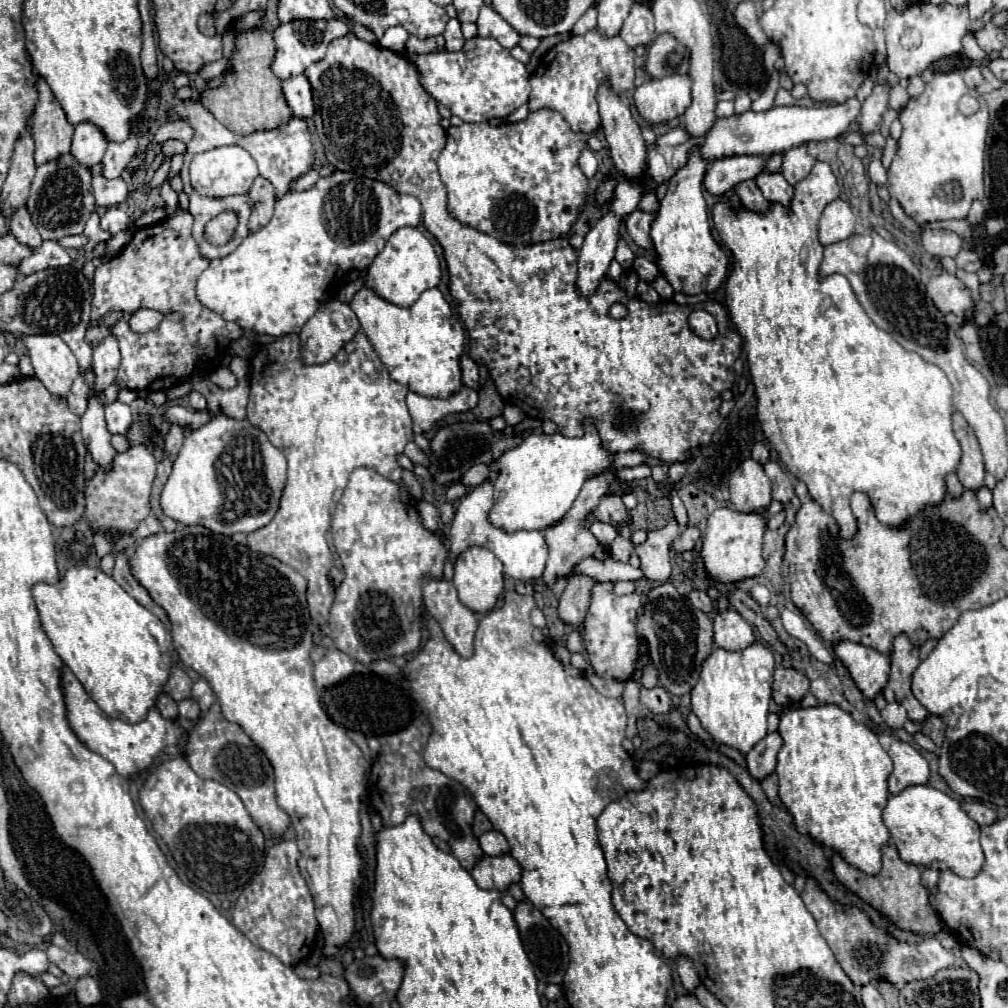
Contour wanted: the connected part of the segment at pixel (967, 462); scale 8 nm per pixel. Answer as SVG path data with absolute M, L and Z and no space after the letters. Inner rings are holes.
M957 411L953 413L953 431L955 431L955 437L961 443L961 451L963 451L955 473L965 489L977 491L983 485L983 473L985 473L983 455L981 455L973 429L967 425L963 415Z

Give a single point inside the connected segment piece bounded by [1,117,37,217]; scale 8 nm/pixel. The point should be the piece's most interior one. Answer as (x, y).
(22, 169)

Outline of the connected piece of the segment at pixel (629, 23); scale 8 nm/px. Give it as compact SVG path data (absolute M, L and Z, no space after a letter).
M635 3L623 23L623 29L619 33L619 37L629 45L629 47L637 47L637 45L649 45L655 39L655 27L653 27L653 15L651 9Z

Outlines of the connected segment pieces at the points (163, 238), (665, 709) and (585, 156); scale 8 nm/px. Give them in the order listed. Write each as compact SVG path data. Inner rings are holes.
M177 209L173 217L135 231L131 243L95 271L91 323L85 339L95 345L103 335L113 333L117 337L123 357L117 375L121 387L133 391L165 391L181 379L191 377L195 369L209 375L217 369L219 349L225 349L229 341L243 335L237 323L225 321L219 313L203 307L195 295L197 279L209 267L209 261L201 257L199 245L191 235L191 225L191 213ZM115 309L123 311L121 321L113 329L99 327L99 317ZM139 309L157 309L165 313L165 317L157 329L133 333L127 321Z
M663 687L641 689L641 703L653 715L663 715L663 713L669 713L669 709L671 709L671 697L669 697L669 693Z
M585 149L585 151L581 153L581 157L579 157L579 167L581 167L581 171L583 171L589 179L597 173L597 159L595 159L595 155L593 155L591 149Z

